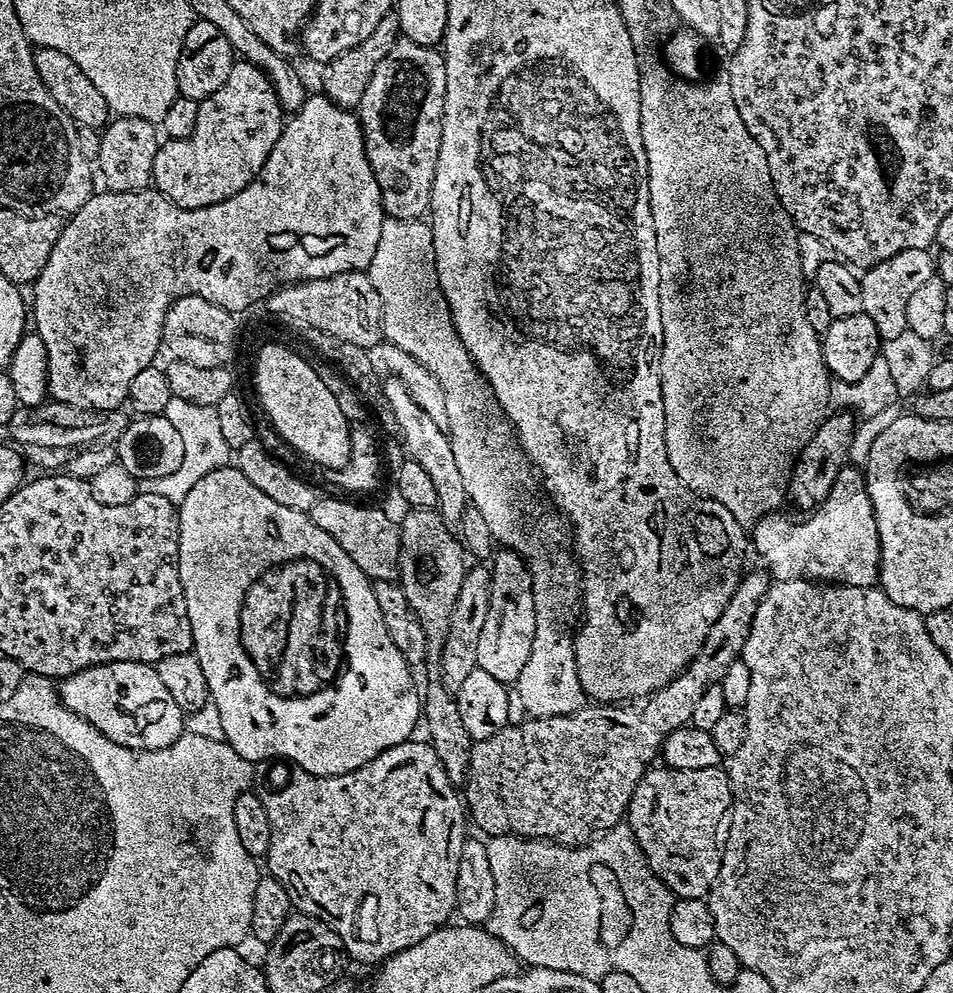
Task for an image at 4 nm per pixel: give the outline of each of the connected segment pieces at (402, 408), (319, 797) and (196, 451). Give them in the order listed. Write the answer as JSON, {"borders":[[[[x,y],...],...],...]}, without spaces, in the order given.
{"borders":[[[[385,375],[383,382],[386,402],[390,402],[390,410],[394,410],[394,428],[395,431],[400,431],[400,436],[404,439],[407,455],[414,462],[418,462],[418,466],[422,466],[422,470],[426,470],[426,474],[430,474],[430,480],[434,482],[435,507],[445,520],[460,522],[464,512],[470,507],[470,501],[466,494],[466,486],[462,482],[462,473],[458,470],[458,461],[454,459],[452,441],[448,439],[447,431],[440,428],[438,422],[434,422],[434,418],[430,418],[430,414],[422,410],[422,406],[418,406],[418,402],[406,388],[406,382],[402,382],[399,376]]],[[[409,738],[398,746],[390,746],[382,754],[378,754],[378,758],[366,762],[366,766],[358,766],[358,770],[350,770],[346,774],[337,776],[310,774],[310,770],[279,758],[265,763],[261,767],[264,769],[261,772],[259,769],[258,772],[258,784],[260,780],[258,795],[262,806],[266,806],[266,814],[270,814],[272,827],[272,841],[266,857],[267,871],[288,887],[288,891],[298,901],[299,911],[303,915],[317,916],[318,919],[326,921],[340,935],[344,948],[353,961],[361,960],[362,963],[373,964],[373,966],[379,965],[389,956],[422,942],[422,938],[434,934],[434,930],[445,927],[456,912],[458,862],[462,862],[462,846],[466,839],[466,833],[464,833],[466,804],[461,793],[460,796],[456,793],[459,792],[457,785],[453,784],[452,779],[446,774],[431,743],[416,739]]],[[[172,396],[170,402],[166,402],[166,410],[162,415],[174,422],[174,426],[178,426],[178,434],[182,434],[182,466],[178,466],[174,474],[166,474],[166,478],[143,481],[142,488],[150,494],[162,494],[162,498],[179,502],[186,498],[186,494],[190,494],[190,490],[194,490],[194,482],[202,482],[206,474],[225,467],[233,459],[234,451],[222,434],[215,407],[198,406],[198,402],[186,402],[186,398]]]]}

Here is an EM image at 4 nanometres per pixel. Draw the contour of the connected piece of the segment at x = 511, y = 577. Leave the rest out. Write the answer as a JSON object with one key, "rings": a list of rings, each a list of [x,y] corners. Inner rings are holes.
{"rings":[[[504,546],[491,557],[492,590],[490,610],[486,612],[486,623],[478,638],[477,668],[486,670],[506,686],[515,685],[534,650],[534,586],[528,561],[511,546]]]}

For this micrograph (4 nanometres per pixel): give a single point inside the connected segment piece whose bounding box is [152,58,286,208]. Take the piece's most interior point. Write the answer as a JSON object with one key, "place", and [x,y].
{"place":[237,126]}

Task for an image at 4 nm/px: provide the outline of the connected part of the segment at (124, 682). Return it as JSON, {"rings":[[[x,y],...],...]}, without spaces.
{"rings":[[[138,662],[99,664],[67,677],[59,685],[58,691],[69,708],[79,713],[80,716],[87,717],[100,732],[127,748],[137,748],[143,752],[162,750],[183,736],[186,731],[186,713],[178,706],[178,702],[174,702],[174,697],[166,690],[162,678],[158,678],[155,667],[150,664]]]}

